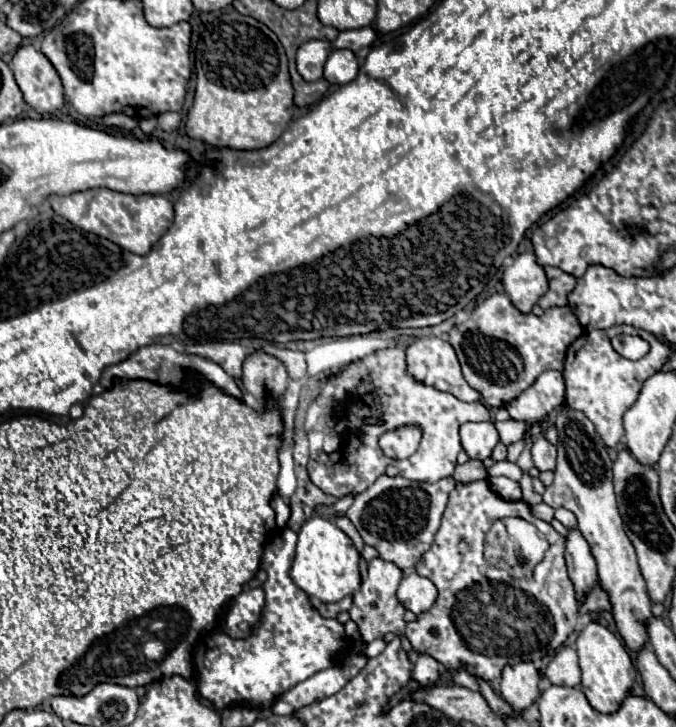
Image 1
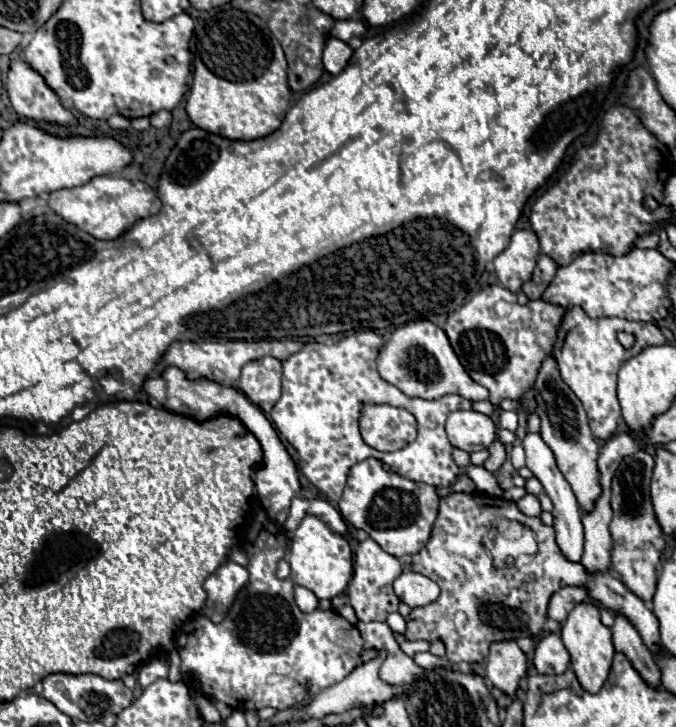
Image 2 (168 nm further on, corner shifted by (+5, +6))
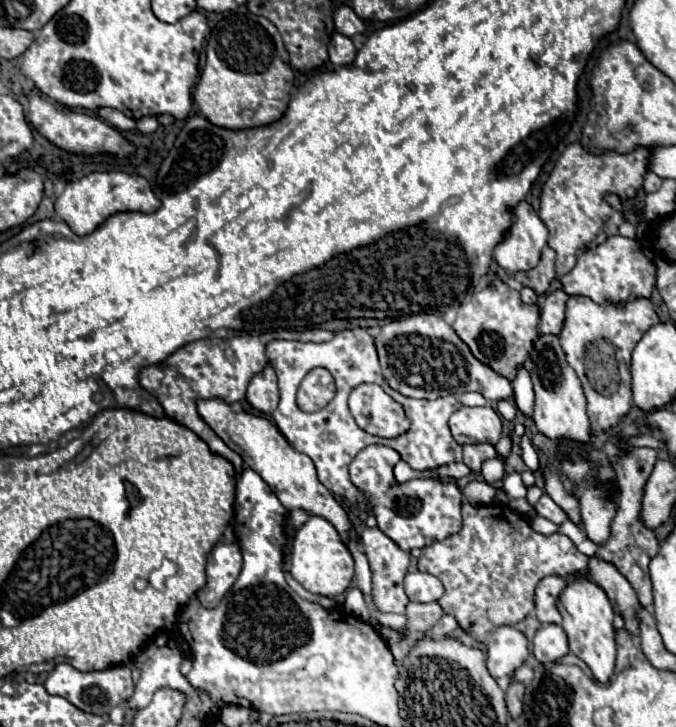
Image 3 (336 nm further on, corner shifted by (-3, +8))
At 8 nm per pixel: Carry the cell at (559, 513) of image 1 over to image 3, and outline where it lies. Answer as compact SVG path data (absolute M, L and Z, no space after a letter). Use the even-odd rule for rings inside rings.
M546 494L538 500L538 504L536 504L534 508L536 508L538 516L542 516L542 518L554 522L554 524L562 524L562 522L568 518L566 512L564 512L550 496L546 496Z

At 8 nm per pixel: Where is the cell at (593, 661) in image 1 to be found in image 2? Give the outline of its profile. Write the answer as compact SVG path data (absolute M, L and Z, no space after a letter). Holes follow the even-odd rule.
M582 602L568 614L562 626L562 642L570 652L570 658L572 658L570 668L576 672L580 686L586 692L596 694L602 688L602 684L608 680L612 658L614 658L614 644L612 644L612 632L600 622L600 612L594 604Z

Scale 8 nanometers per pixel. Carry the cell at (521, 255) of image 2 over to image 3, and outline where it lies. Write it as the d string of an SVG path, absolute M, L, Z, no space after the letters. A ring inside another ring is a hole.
M526 200L518 202L510 210L516 220L508 228L504 240L494 248L494 260L504 270L514 274L520 270L530 270L538 264L540 252L548 240L548 228Z

